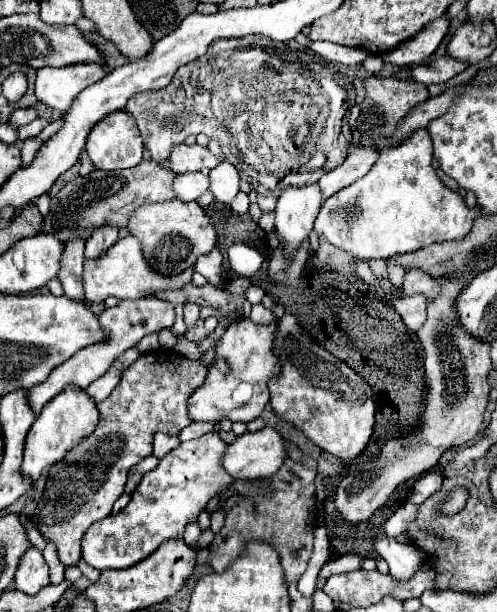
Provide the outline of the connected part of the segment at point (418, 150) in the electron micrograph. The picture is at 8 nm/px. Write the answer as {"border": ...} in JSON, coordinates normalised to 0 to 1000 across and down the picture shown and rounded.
{"border":[[[839,211],[803,240],[767,247],[767,257],[734,289],[666,319],[634,358],[634,377],[666,400],[722,423],[787,423],[875,394],[907,394],[940,384],[956,351],[960,342],[944,342],[924,315],[887,299],[867,273],[859,211]]]}

